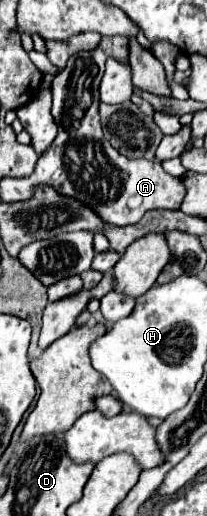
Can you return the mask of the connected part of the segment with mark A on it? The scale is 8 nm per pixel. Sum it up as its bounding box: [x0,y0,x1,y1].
[35,37,187,227]

